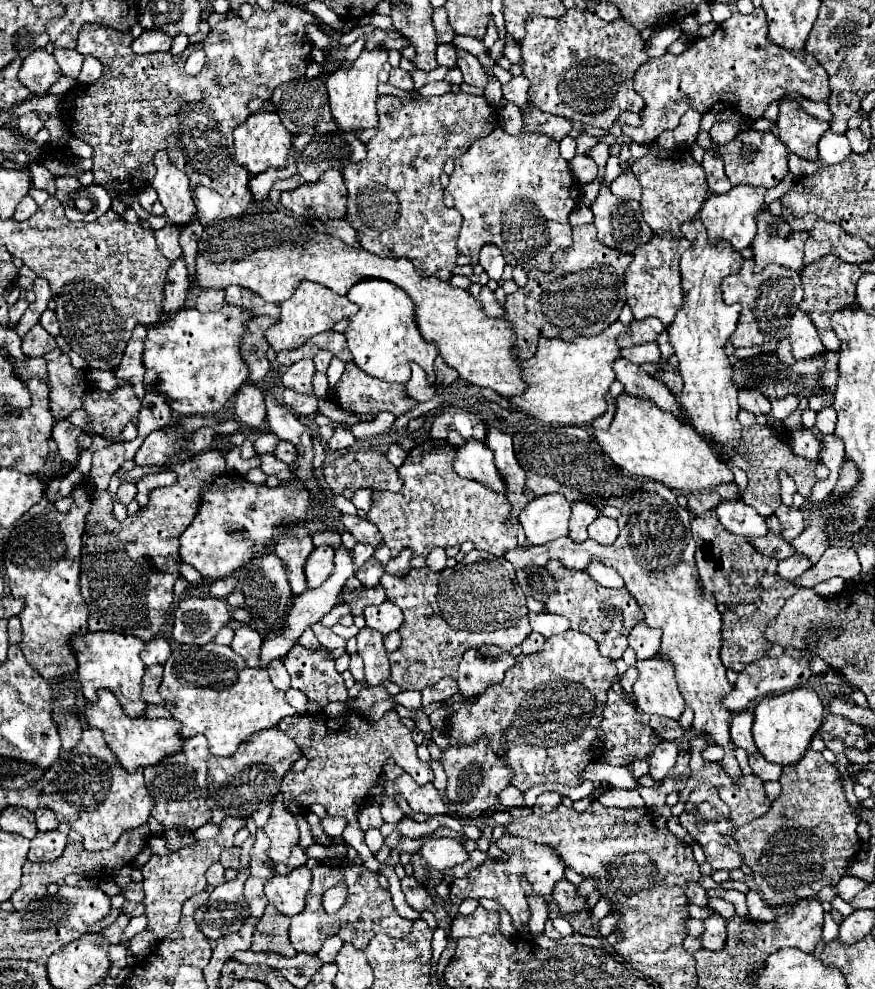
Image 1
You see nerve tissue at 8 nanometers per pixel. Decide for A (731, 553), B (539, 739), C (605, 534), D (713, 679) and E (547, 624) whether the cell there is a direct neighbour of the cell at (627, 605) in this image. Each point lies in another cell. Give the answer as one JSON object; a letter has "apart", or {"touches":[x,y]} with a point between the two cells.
{"A":"apart","B":{"touches":[595,642]},"C":"apart","D":{"touches":[563,564]},"E":{"touches":[561,615]}}

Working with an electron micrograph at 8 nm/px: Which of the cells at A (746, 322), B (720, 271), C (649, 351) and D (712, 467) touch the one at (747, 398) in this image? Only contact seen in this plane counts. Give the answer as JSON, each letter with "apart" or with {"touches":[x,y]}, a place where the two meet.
{"A":"apart","B":{"touches":[737,399]},"C":"apart","D":"apart"}

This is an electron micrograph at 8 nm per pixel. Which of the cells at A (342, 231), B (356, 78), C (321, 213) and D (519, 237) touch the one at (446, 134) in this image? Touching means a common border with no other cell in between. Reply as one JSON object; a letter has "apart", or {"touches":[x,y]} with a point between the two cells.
{"A":{"touches":[355,230]},"B":{"touches":[377,111]},"C":{"touches":[346,192]},"D":{"touches":[459,214]}}

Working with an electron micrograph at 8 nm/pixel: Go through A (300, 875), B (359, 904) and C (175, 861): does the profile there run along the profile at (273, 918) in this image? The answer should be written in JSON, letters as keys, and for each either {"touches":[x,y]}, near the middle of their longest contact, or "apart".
{"A":{"touches":[279,911]},"B":{"touches":[289,937]},"C":"apart"}

